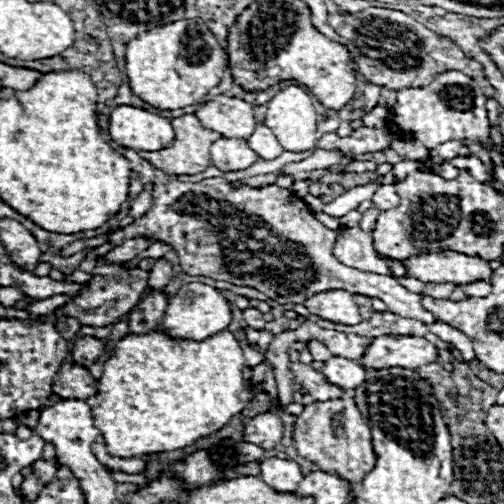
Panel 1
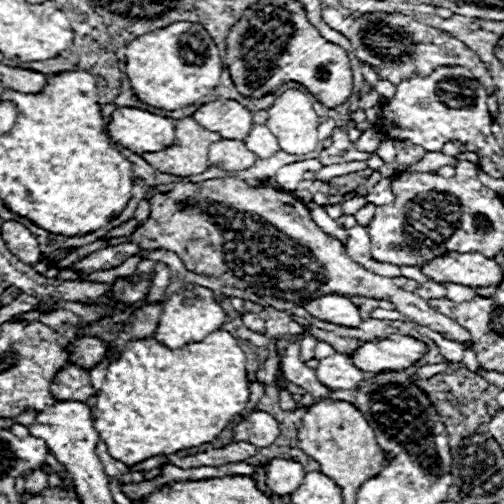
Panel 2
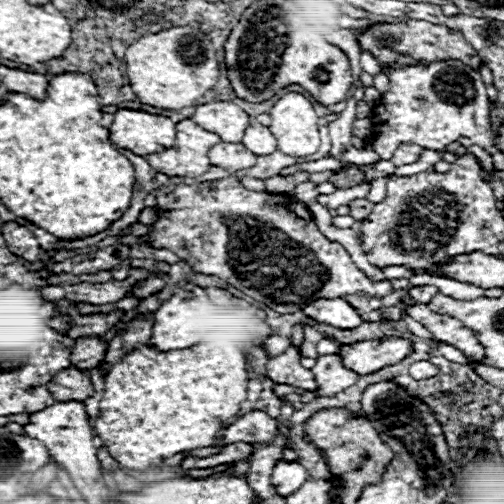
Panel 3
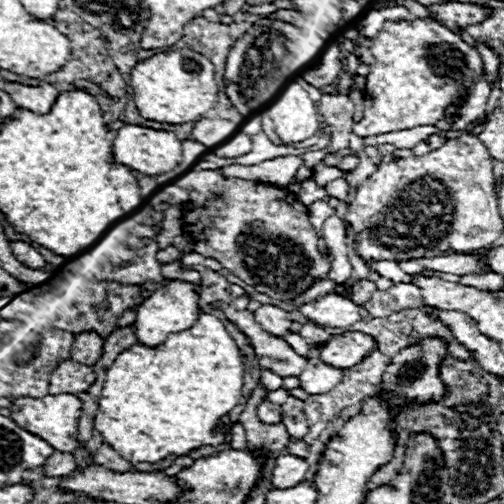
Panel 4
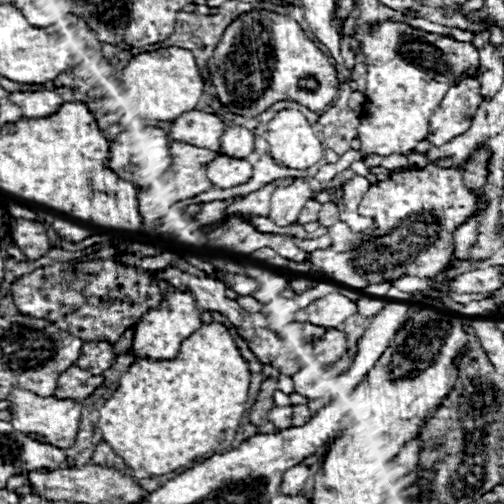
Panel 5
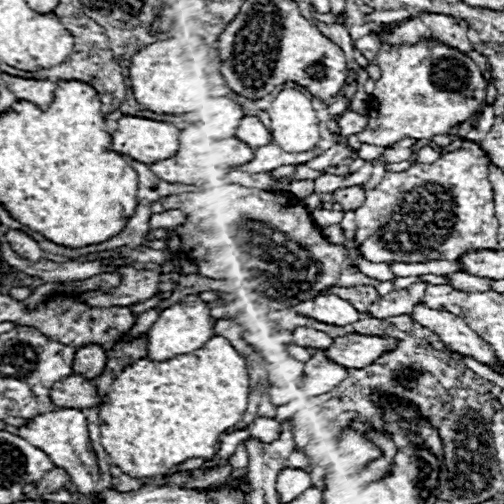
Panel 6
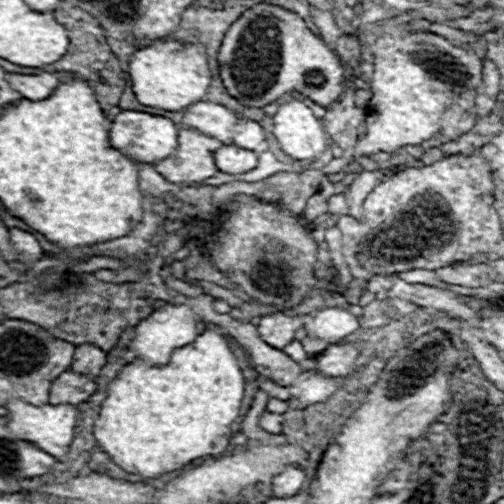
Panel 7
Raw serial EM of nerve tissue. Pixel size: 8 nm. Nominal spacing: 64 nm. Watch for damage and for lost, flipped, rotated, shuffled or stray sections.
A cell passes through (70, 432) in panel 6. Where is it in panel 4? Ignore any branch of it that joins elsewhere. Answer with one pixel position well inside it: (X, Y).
(55, 418)

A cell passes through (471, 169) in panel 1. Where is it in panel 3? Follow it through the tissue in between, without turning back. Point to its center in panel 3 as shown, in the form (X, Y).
(427, 161)

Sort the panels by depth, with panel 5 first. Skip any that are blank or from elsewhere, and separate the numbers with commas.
5, 7, 4, 6, 3, 2, 1

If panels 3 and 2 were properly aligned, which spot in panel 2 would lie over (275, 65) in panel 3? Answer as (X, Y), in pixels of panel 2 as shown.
(275, 65)

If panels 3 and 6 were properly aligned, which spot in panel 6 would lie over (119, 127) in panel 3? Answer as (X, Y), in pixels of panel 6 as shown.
(121, 133)

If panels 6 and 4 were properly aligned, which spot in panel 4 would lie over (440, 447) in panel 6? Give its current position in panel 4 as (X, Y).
(444, 446)

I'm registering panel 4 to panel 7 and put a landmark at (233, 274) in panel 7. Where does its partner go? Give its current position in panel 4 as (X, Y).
(230, 260)

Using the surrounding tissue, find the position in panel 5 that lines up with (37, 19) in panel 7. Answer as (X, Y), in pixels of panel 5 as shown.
(37, 33)

